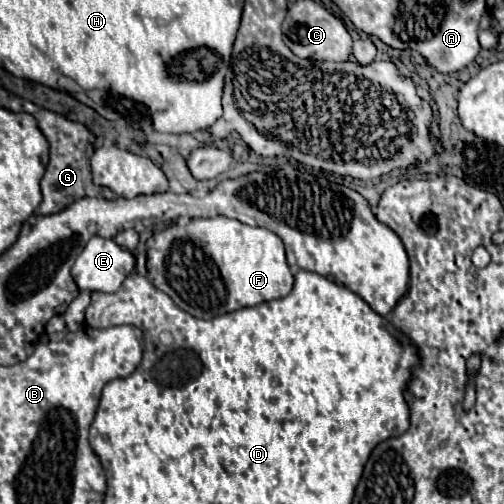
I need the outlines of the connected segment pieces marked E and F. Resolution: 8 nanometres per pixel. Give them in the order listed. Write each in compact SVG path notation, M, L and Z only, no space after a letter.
M95 235L77 257L71 275L79 289L115 293L133 269L135 259L127 249L119 247L113 239Z
M227 217L191 219L185 227L171 225L147 239L147 277L163 293L167 293L183 311L199 319L213 319L243 307L255 307L263 301L287 297L293 289L293 273L285 259L283 241L263 227L249 227Z

